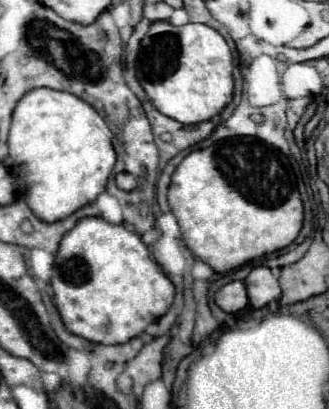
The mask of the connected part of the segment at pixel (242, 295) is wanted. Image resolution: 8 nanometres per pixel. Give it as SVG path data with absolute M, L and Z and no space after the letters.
M241 280L229 282L225 284L217 294L215 294L215 302L221 310L225 312L241 312L247 306L247 292L245 292L245 284Z

